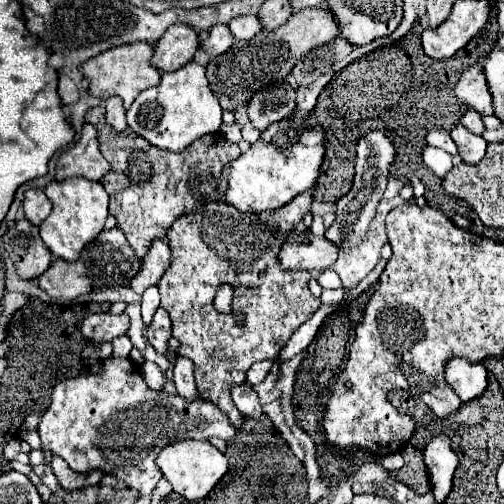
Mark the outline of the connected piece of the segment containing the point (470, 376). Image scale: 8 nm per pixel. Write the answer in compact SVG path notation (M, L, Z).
M467 358L449 360L445 368L445 378L463 402L471 402L479 398L489 386L485 364L483 362L473 364Z

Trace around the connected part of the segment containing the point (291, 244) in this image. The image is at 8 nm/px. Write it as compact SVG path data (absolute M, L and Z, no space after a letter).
M293 230L281 248L281 266L285 270L309 270L323 272L337 260L337 246L333 246L325 236L315 236L311 232Z

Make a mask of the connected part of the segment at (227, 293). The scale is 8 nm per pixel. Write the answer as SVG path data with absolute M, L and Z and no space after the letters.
M221 286L219 290L217 290L217 296L215 296L215 304L217 304L217 310L219 312L223 312L223 314L227 314L227 312L231 312L231 298L233 298L233 288L231 286Z

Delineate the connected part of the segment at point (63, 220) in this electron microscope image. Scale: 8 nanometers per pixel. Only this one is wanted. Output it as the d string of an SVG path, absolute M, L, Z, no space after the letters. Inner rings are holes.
M67 178L63 182L49 182L45 186L45 194L47 198L53 202L53 210L51 214L41 222L39 230L41 230L41 238L45 242L45 246L53 252L53 256L73 262L77 260L77 256L81 254L81 250L99 236L99 232L105 226L105 218L107 218L107 204L109 204L109 196L105 192L105 188L99 182L87 180L87 178Z

